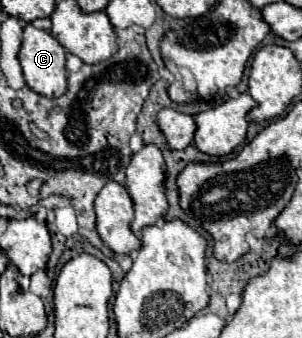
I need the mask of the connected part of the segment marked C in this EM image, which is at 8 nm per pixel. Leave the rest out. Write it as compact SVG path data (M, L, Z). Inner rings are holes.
M26 25L18 57L30 89L44 97L66 93L66 49L48 31Z

